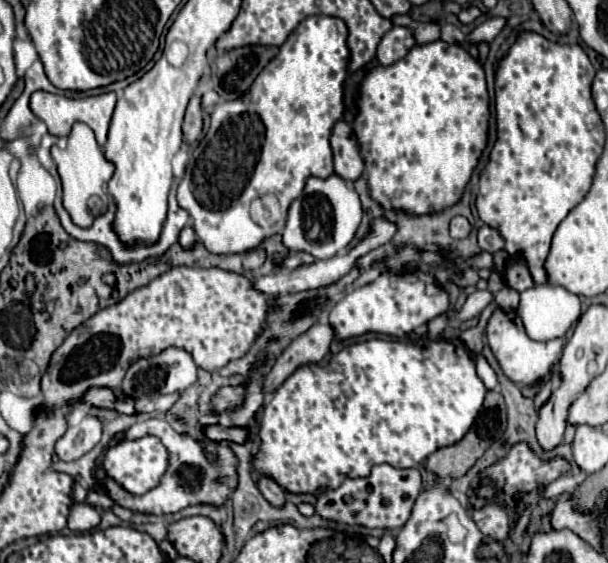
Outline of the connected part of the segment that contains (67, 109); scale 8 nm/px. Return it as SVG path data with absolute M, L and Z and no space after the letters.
M35 91L35 93L31 93L29 107L35 113L35 117L41 119L47 125L47 129L49 129L51 135L69 135L71 125L75 121L83 121L83 123L87 123L93 129L93 133L97 137L97 143L99 145L105 145L109 121L111 121L113 109L115 109L115 93L109 91L109 93L101 93L101 95L71 99L71 97L55 95L55 93L47 93L47 91Z

